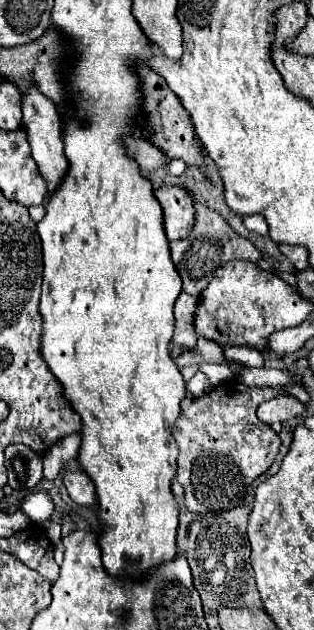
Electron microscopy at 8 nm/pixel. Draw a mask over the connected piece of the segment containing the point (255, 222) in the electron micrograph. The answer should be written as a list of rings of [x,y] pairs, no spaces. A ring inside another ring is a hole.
[[[253,213],[253,215],[243,215],[243,225],[249,229],[249,231],[255,231],[259,235],[267,235],[267,221],[263,215],[259,213]]]

